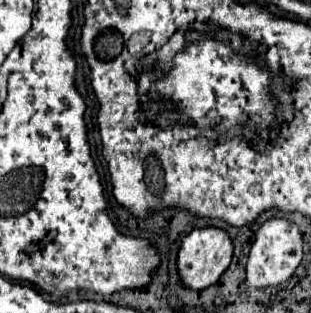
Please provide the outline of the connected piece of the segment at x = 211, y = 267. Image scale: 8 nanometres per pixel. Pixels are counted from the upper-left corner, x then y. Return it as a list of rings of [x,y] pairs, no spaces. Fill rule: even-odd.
[[[215,227],[193,229],[181,241],[181,247],[177,253],[177,271],[179,271],[179,279],[181,279],[183,287],[201,291],[201,289],[215,285],[221,279],[221,275],[227,271],[227,267],[231,263],[231,255],[233,255],[233,245],[225,231],[215,229]]]

